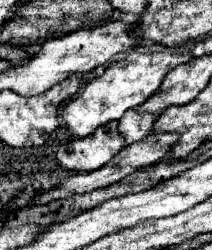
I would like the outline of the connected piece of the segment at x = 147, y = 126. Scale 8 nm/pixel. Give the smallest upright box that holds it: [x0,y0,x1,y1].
[118,108,154,144]

